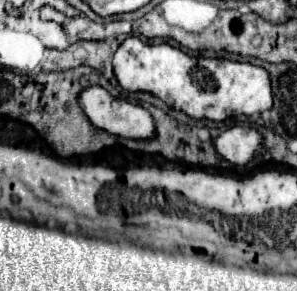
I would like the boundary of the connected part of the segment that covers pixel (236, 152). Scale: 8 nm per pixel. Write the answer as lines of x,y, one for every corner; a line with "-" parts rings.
232,126
220,132
218,138
214,138
216,152
228,162
238,166
250,162
254,152
260,148
260,144
262,144
262,136
254,128
242,128
242,126

